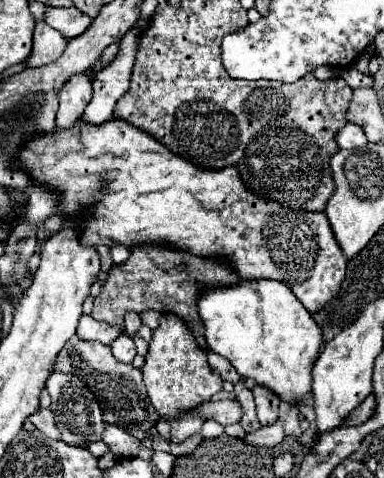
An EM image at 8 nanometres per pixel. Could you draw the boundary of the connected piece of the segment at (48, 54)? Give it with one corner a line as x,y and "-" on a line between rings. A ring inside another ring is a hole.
37,23
33,31
33,51
31,57
27,57
27,67
43,67
53,63
61,57
65,49
65,37
55,31
53,27
47,27
47,23

